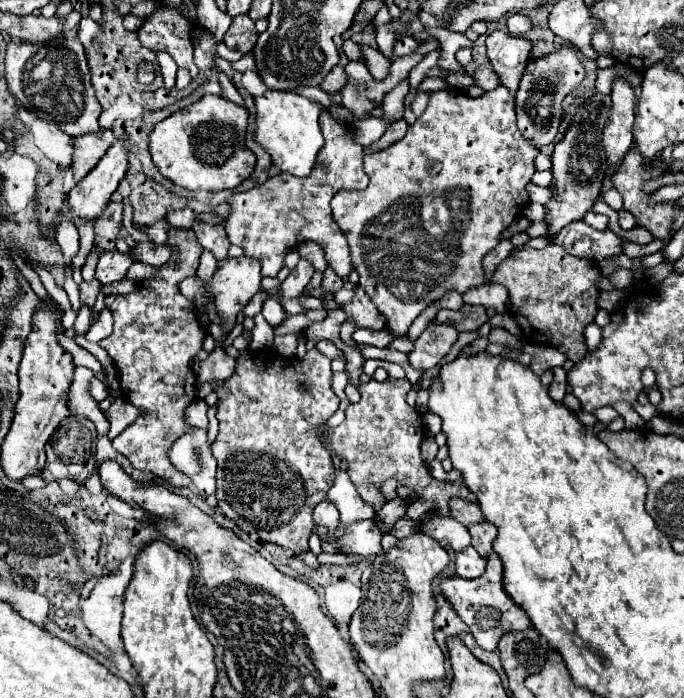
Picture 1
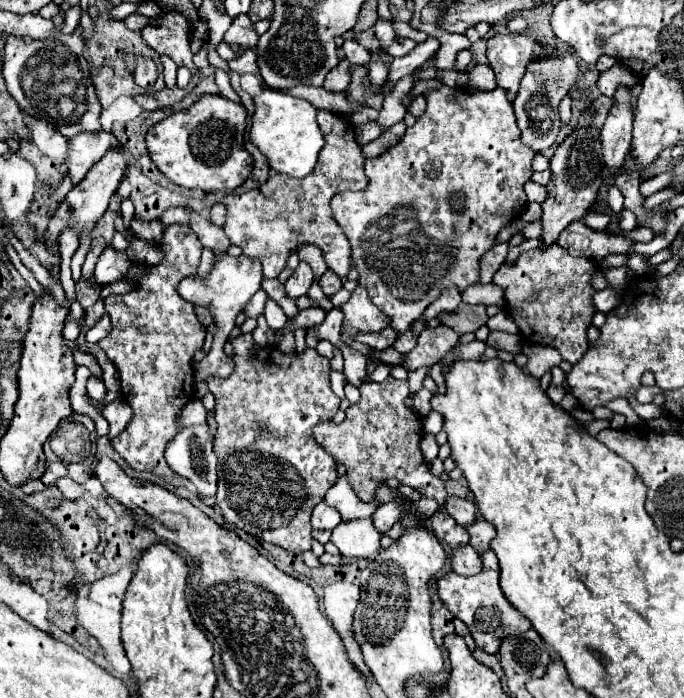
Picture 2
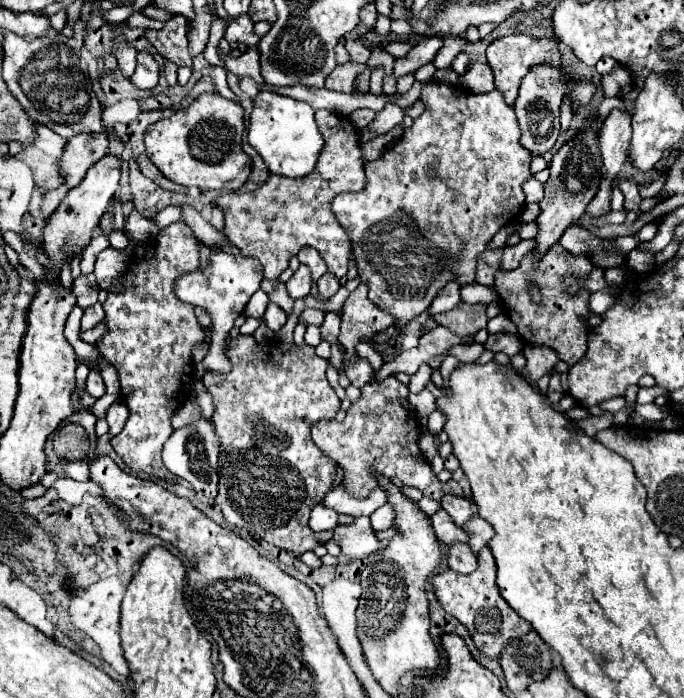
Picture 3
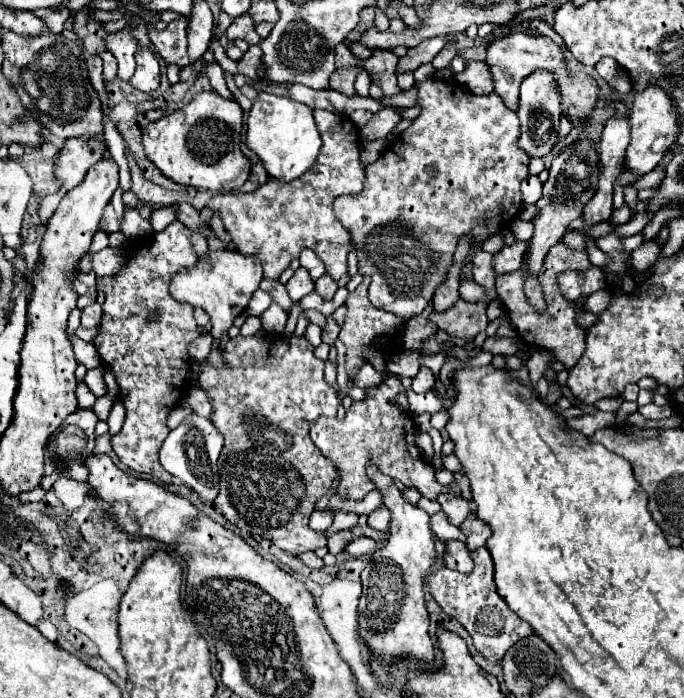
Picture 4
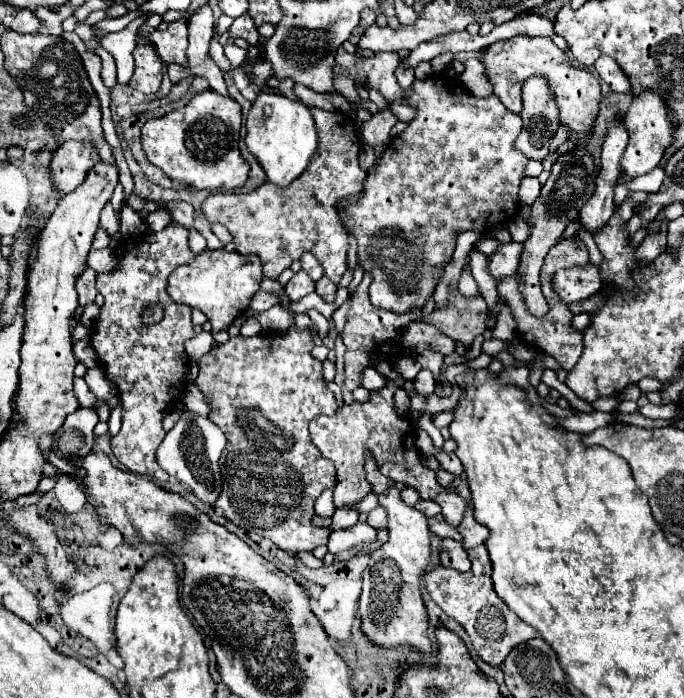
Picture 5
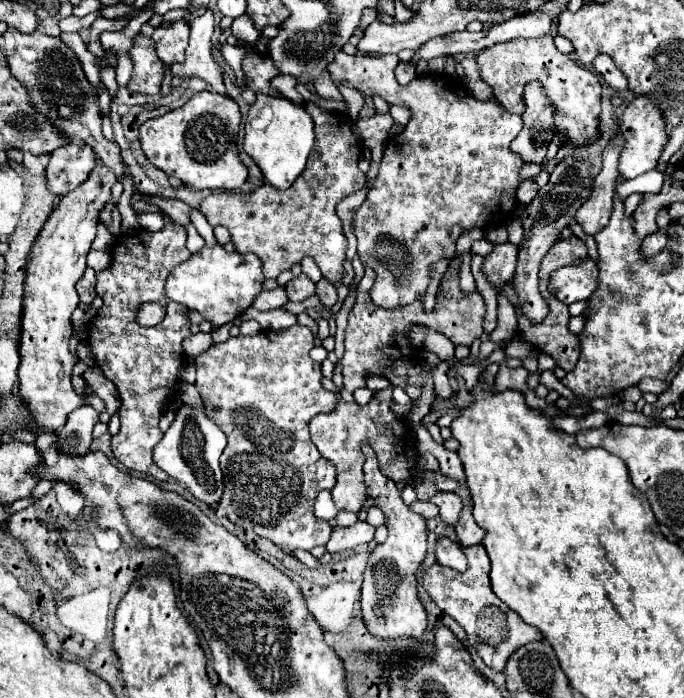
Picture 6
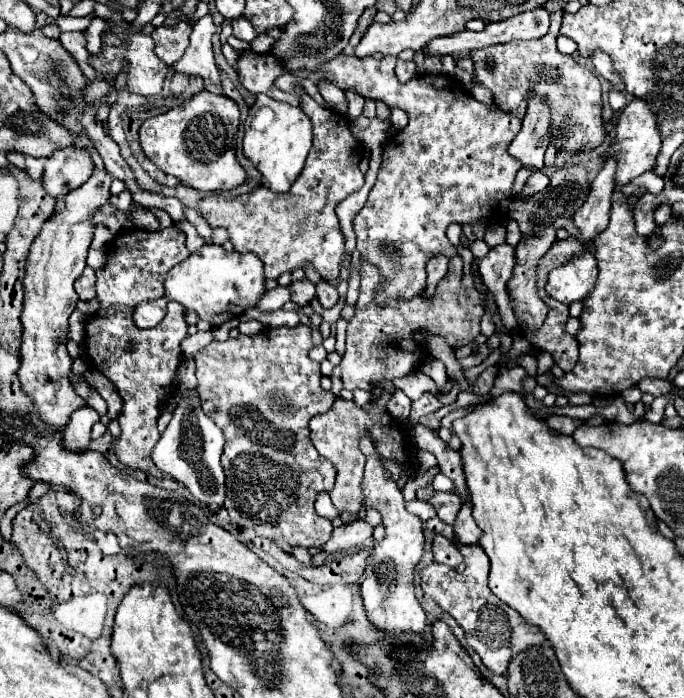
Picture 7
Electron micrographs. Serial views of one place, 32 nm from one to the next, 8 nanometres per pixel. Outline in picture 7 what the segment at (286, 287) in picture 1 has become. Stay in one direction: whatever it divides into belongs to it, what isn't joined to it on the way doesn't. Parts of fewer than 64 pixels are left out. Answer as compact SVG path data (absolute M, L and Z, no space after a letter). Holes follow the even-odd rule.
M310 280L292 282L290 290L292 290L292 302L296 302L298 306L306 306L314 298L314 292L316 292L316 288Z

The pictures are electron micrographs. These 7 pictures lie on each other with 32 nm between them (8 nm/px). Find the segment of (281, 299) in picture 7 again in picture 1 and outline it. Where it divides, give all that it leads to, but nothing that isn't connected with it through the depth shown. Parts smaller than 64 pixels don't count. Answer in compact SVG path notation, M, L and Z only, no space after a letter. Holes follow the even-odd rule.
M260 290L260 292L258 292L258 294L248 302L248 306L244 308L244 314L246 314L246 316L250 316L250 318L254 318L256 314L260 314L264 300L266 300L266 294Z

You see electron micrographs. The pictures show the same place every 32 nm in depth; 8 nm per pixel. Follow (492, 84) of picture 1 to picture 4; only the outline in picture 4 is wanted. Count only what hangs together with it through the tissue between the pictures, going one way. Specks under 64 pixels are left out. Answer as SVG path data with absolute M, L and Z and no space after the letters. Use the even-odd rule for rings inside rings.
M476 60L466 62L466 70L460 74L460 84L464 84L472 94L480 94L480 96L490 94L494 90L488 66Z

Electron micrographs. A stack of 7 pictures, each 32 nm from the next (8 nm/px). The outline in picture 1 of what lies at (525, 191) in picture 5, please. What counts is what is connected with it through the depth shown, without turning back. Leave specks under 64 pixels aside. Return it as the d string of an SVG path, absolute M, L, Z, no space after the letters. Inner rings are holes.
M528 184L528 196L530 196L530 202L538 202L538 204L544 204L546 200L550 200L552 192L550 188L542 188L542 186L536 186L536 184Z

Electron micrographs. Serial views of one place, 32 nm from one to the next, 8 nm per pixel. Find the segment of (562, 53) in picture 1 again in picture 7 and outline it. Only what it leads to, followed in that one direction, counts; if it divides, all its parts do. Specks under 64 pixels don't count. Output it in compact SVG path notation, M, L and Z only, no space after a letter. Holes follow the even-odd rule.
M530 92L528 112L524 116L522 130L510 142L508 154L514 156L524 168L542 170L544 152L550 144L548 126L550 126L550 118L548 118L546 100L536 92Z

